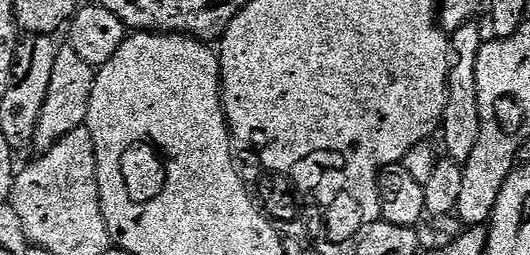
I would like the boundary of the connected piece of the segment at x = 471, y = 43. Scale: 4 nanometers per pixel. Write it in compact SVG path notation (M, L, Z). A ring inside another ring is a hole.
M473 21L455 34L449 35L450 40L450 71L446 85L446 103L440 127L440 139L446 145L445 157L463 164L472 156L476 148L476 140L480 140L480 100L476 88L476 56L480 56L480 48L484 41L479 23Z

